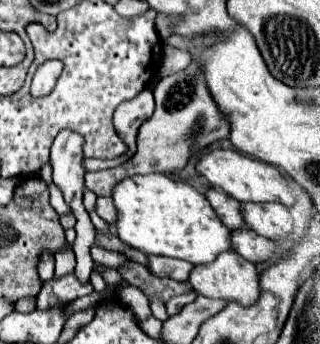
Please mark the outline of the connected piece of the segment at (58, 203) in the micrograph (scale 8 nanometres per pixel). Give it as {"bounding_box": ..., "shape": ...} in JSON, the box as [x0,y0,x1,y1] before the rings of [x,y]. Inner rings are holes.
{"bounding_box":[49,183,71,215],"shape":[[[55,183],[49,185],[49,193],[51,193],[51,207],[53,207],[59,215],[67,215],[67,213],[71,213],[69,205],[65,203],[65,199],[63,199],[63,195],[61,195],[61,191],[59,191],[59,187],[57,187]]]}

